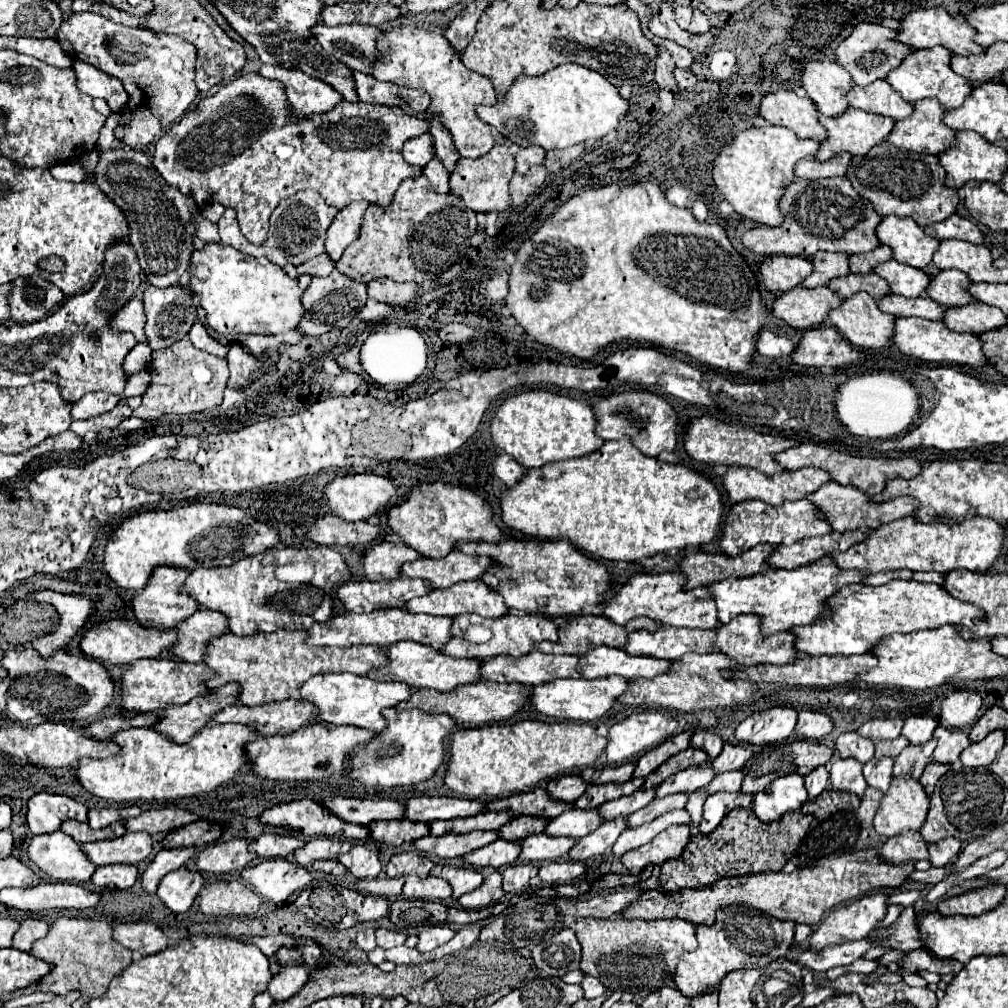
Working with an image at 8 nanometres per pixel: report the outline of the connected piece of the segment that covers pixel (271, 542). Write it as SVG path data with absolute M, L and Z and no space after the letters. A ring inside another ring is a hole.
M190 503L168 511L144 511L124 519L104 547L102 567L118 587L140 591L140 587L148 581L148 575L152 575L152 567L222 567L252 553L274 549L276 545L278 533L272 527L252 519L238 507Z

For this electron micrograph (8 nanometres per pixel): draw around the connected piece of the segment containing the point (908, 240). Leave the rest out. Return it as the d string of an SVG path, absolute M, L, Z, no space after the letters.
M888 215L878 223L876 237L882 245L892 249L892 257L898 263L906 263L916 269L932 263L932 255L940 243L938 239L924 235L924 229L914 219L900 219L896 215Z

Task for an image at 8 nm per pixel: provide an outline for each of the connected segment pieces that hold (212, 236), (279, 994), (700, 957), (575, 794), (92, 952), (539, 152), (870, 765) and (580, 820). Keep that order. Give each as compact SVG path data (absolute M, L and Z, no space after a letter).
M200 213L192 215L192 223L194 223L194 237L202 239L204 243L210 243L210 241L218 243L220 241L220 237L218 237L218 225L216 223L208 221Z
M288 965L282 967L272 977L272 981L268 983L268 993L272 995L274 1001L284 1001L292 997L296 991L300 991L300 987L304 987L306 981L308 981L308 971L304 965Z
M728 905L716 911L714 925L696 925L698 947L682 953L674 971L674 983L686 997L698 995L712 983L720 983L726 973L736 969L758 969L784 957L794 939L794 921L780 921L748 905Z
M562 775L562 777L548 781L550 797L556 801L564 801L564 803L574 803L584 793L586 787L588 783L580 775Z
M60 917L50 923L48 935L32 945L30 955L52 965L52 971L42 977L40 983L36 983L38 991L64 995L72 989L78 989L80 998L86 1001L102 997L108 991L108 983L132 963L132 951L120 947L120 943L112 939L112 925L102 919Z
M530 145L530 147L524 147L516 153L516 171L518 173L526 173L532 165L540 165L546 157L546 151L538 145Z
M872 757L862 769L866 783L880 789L882 793L888 791L892 781L892 765L894 765L894 759L890 757Z
M572 809L566 811L558 817L554 817L548 827L546 827L546 835L554 835L554 837L584 837L592 831L596 831L602 823L602 817L598 813L598 809Z

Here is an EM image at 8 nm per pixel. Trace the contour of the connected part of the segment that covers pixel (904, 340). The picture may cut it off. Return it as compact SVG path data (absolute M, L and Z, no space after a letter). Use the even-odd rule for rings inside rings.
M900 317L894 323L894 335L892 335L894 345L910 357L916 357L920 361L948 361L948 363L970 363L970 365L986 365L984 353L982 353L982 343L978 335L972 333L956 333L944 327L942 321L926 321L920 317Z

